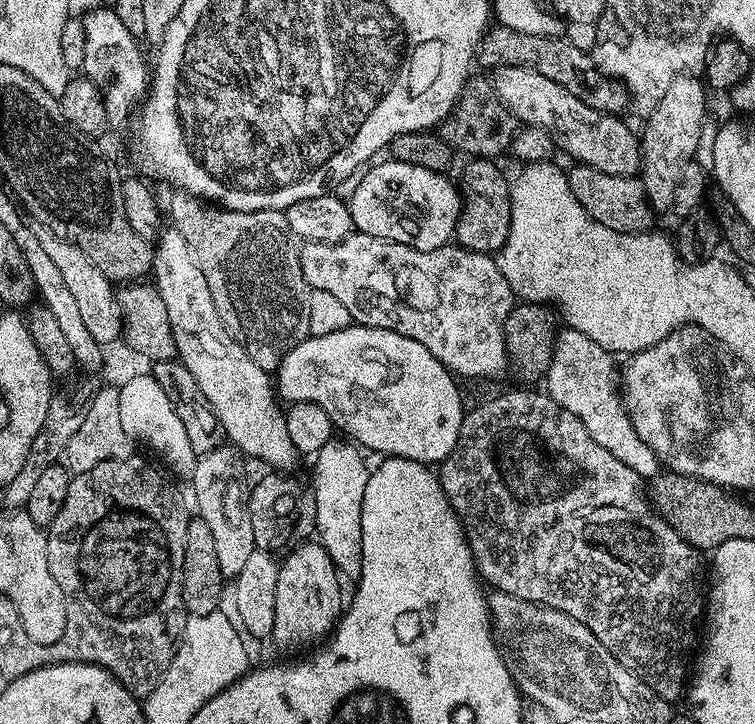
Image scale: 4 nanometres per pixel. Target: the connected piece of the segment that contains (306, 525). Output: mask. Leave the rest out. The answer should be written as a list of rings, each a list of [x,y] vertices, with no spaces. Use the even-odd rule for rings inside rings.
[[[264,476],[256,485],[251,485],[248,497],[248,513],[250,526],[254,529],[254,542],[261,552],[287,554],[299,544],[311,541],[316,532],[316,499],[311,491],[300,480],[292,476]]]

